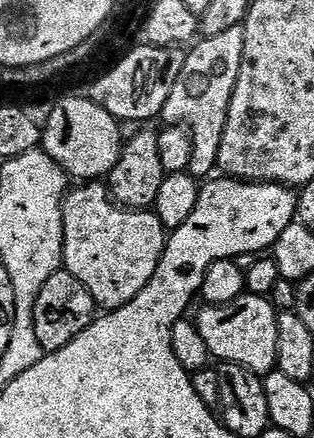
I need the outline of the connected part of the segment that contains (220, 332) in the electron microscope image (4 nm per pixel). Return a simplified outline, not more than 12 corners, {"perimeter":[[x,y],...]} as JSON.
{"perimeter":[[243,294],[202,306],[215,361],[278,367],[279,309]]}

